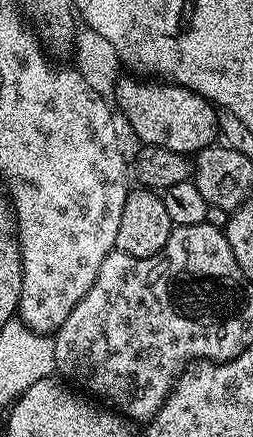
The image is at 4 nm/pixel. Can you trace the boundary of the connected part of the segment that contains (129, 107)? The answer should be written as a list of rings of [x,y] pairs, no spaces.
[[[140,76],[121,77],[116,85],[114,102],[124,113],[128,126],[146,146],[170,148],[179,154],[195,155],[197,150],[213,145],[221,133],[222,118],[217,107],[186,86],[145,80]]]

